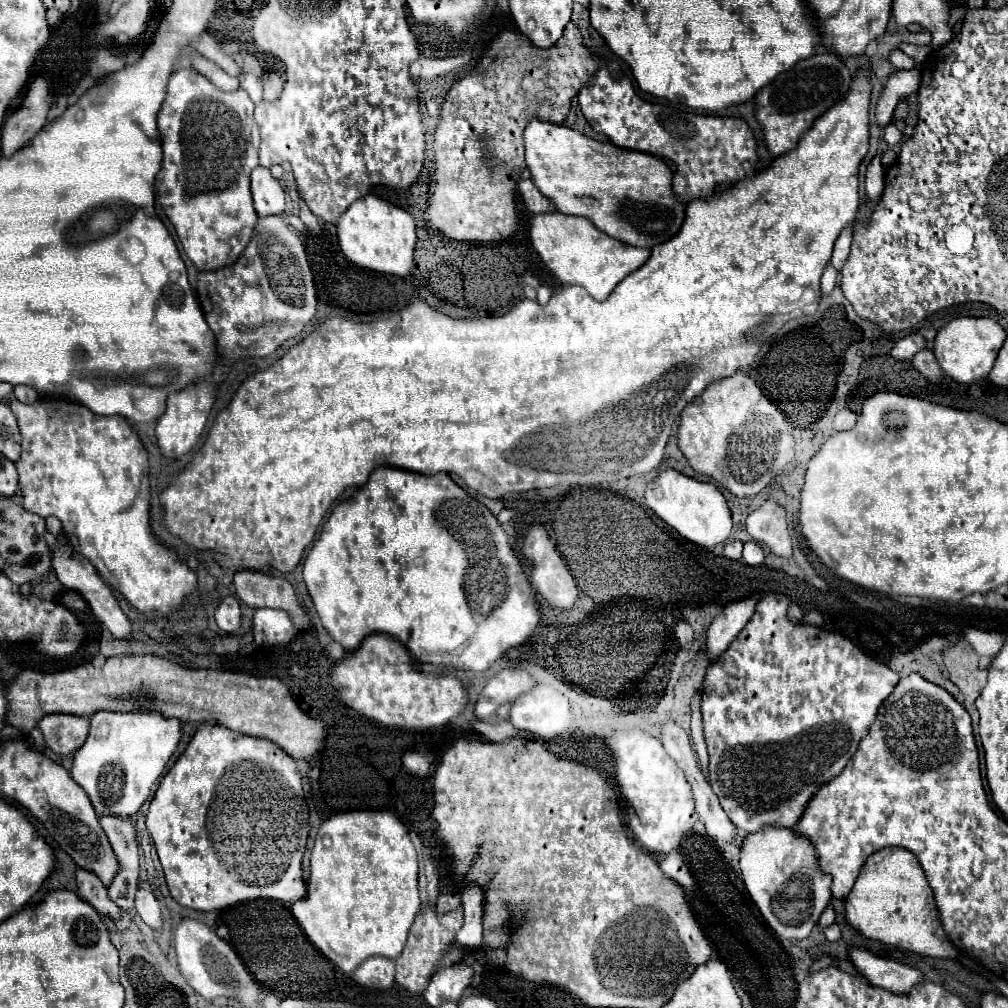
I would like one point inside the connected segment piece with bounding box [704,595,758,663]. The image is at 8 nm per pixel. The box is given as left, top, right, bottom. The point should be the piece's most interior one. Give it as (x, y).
(727, 625)

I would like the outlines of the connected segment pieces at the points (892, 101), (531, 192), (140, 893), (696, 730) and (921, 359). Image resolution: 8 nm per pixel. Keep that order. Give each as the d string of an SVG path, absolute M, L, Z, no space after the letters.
M900 69L898 73L892 73L880 91L878 103L876 103L876 121L890 121L892 111L900 97L906 97L910 93L916 93L920 85L920 69Z
M522 179L518 183L518 191L520 191L522 201L530 213L544 213L544 211L554 209L552 203L536 189L536 185L530 179Z
M138 889L136 891L136 911L148 923L152 929L160 931L162 929L162 919L160 919L160 907L156 903L156 897L148 889Z
M702 687L699 688L698 694L693 698L691 703L691 725L690 734L694 744L694 749L697 750L701 768L704 771L704 776L708 777L709 756L707 747L703 737L703 724L700 712L702 701Z
M928 347L920 349L920 353L916 353L916 357L912 359L912 363L914 363L914 367L916 367L924 377L928 377L930 381L936 383L936 381L942 379L942 371L940 371L940 367L938 367L938 363L936 363L936 357L934 357L932 349L928 349Z

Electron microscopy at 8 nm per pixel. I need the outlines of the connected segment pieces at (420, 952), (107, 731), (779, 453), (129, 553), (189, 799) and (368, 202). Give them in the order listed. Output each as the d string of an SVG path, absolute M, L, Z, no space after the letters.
M432 905L424 907L416 915L414 925L412 925L412 929L408 933L408 943L406 943L404 951L400 953L400 957L396 959L396 981L404 989L414 991L414 993L422 993L428 987L428 981L430 981L432 971L434 971L434 963L438 963L442 959L442 953L448 951L456 931L462 927L462 921L464 921L462 909L450 911L450 913L442 915L442 917L438 917Z
M112 713L92 715L90 735L74 753L72 779L88 793L98 817L132 817L148 799L152 783L162 775L168 759L180 741L180 723L164 719L160 713Z
M738 371L732 377L718 379L708 389L686 405L682 411L682 423L678 429L678 447L686 455L694 471L712 477L716 483L724 485L724 463L726 463L726 489L736 497L754 497L794 459L794 437L790 433L790 423L778 407L768 401L758 387L758 383L746 373Z
M12 399L12 413L18 419L22 435L22 455L16 461L18 481L22 489L22 507L46 517L58 517L68 537L68 545L88 559L100 577L120 591L128 603L150 621L168 617L172 609L180 609L182 601L198 591L196 571L190 569L176 549L156 539L150 525L150 477L148 455L136 431L122 415L96 415L88 407L74 401L36 401L22 403Z
M200 725L184 753L164 775L150 803L146 827L158 851L170 895L184 907L212 911L250 899L292 903L306 893L300 861L310 825L302 781L294 759L270 741L246 737L224 725Z
M374 193L354 201L346 211L344 217L338 221L338 243L342 253L354 265L374 269L378 273L388 275L408 275L414 267L412 253L416 245L416 225L410 213L402 207L392 205L390 201L380 199Z

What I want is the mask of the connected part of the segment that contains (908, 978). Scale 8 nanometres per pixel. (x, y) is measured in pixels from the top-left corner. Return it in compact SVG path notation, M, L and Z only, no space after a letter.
M852 949L850 959L872 985L878 985L898 995L906 995L914 987L920 987L924 983L924 973L920 969L898 963L894 959L876 957L866 949Z

